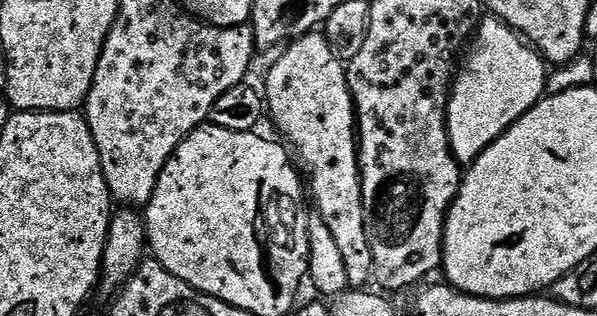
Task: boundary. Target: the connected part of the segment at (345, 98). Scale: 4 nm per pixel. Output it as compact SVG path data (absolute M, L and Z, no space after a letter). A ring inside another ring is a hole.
M320 31L297 37L280 55L269 67L268 78L262 84L267 116L270 121L272 117L281 133L279 136L288 137L287 144L294 153L296 148L295 156L306 178L311 200L312 197L316 200L315 212L322 223L330 227L330 235L334 235L334 243L346 262L349 286L353 290L363 290L372 281L374 255L364 226L356 107L348 89L345 62L330 51L330 43L326 43Z

